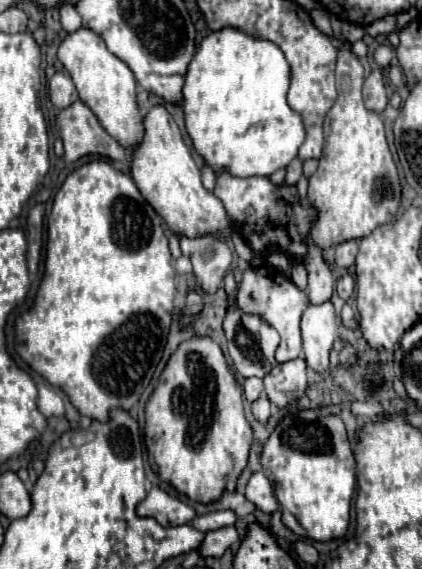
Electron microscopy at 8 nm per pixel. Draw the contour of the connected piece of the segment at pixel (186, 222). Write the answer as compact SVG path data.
M154 104L144 116L144 136L132 150L132 178L150 202L150 206L164 218L164 224L174 234L184 234L190 238L216 234L230 234L230 218L222 202L202 186L200 170L186 146L180 128L176 126L164 104Z

